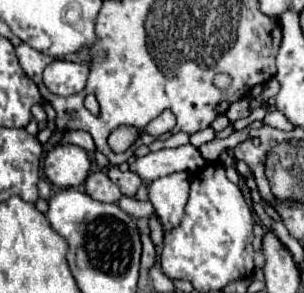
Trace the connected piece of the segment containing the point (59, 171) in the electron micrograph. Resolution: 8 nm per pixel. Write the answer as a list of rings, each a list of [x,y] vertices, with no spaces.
[[[66,144],[48,152],[44,160],[44,174],[60,188],[78,188],[88,178],[90,166],[92,162],[86,150],[74,144]]]

